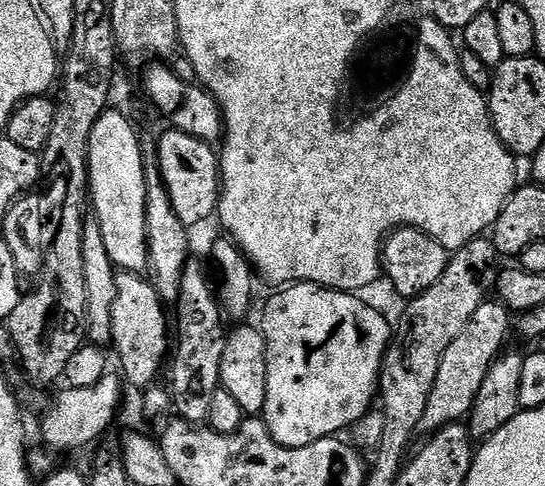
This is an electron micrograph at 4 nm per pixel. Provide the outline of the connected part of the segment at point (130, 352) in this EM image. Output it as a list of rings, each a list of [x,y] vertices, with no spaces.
[[[128,270],[118,271],[117,293],[111,312],[111,348],[117,351],[124,379],[128,383],[130,380],[140,390],[156,385],[161,367],[167,364],[167,353],[171,348],[171,326],[165,322],[165,312],[161,307],[163,301],[157,295],[157,289],[144,275]]]

